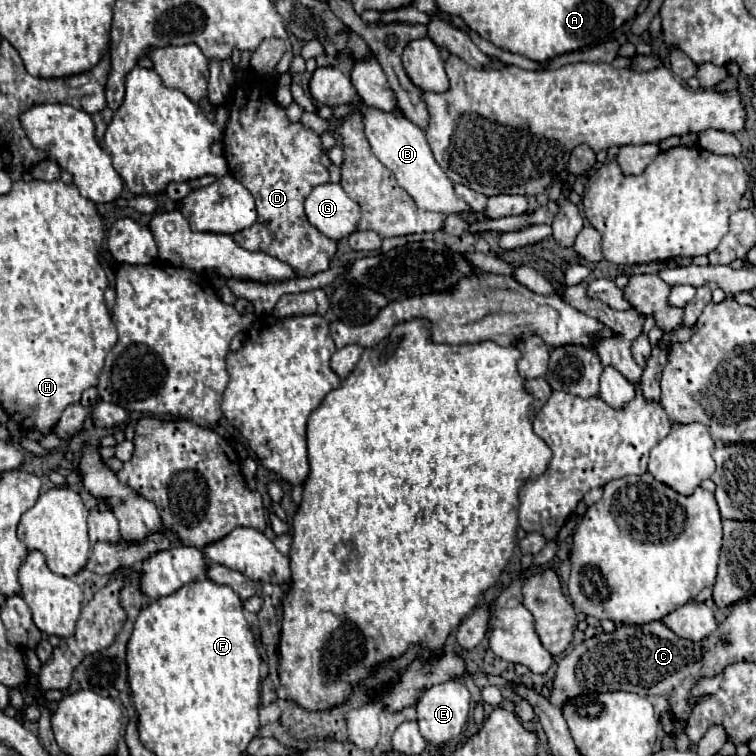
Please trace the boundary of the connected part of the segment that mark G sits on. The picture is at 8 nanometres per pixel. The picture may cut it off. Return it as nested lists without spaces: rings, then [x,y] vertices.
[[[339,184],[315,186],[305,200],[305,214],[311,226],[331,240],[341,240],[357,230],[359,204],[353,202]]]

